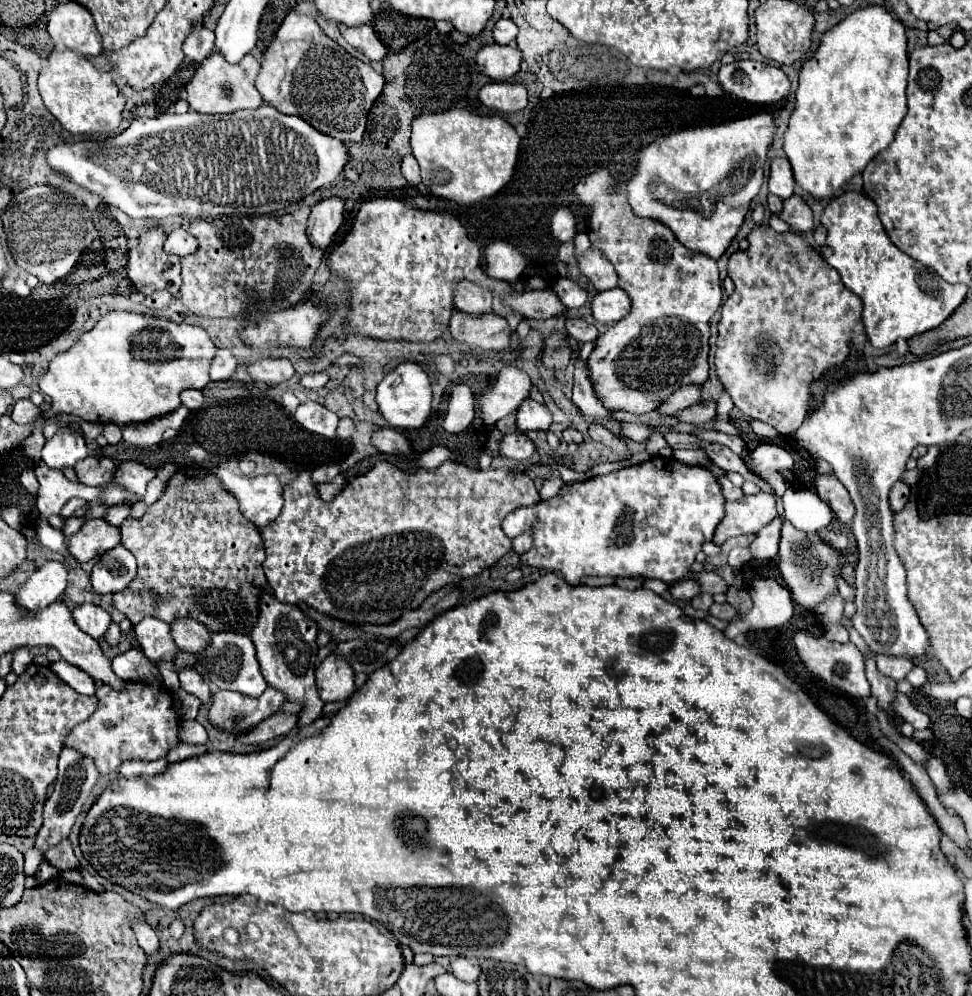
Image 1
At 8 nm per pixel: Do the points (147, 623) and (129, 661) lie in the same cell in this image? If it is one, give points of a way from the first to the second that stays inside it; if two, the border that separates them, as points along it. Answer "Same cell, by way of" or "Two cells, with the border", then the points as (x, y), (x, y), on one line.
Two cells, with the border (139, 645), (144, 649), (146, 656), (149, 659), (155, 660), (157, 662), (157, 665), (159, 665), (160, 672), (163, 676), (163, 685)

